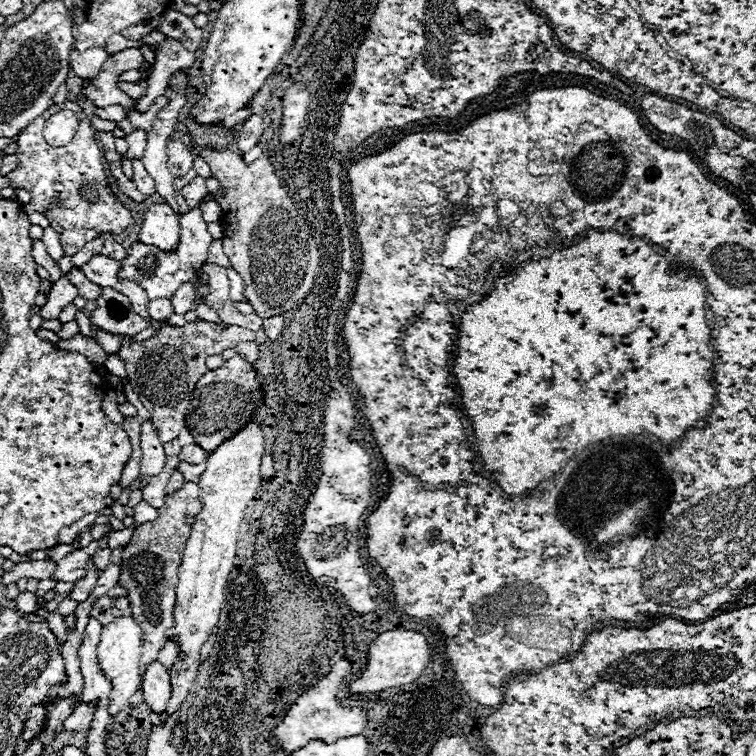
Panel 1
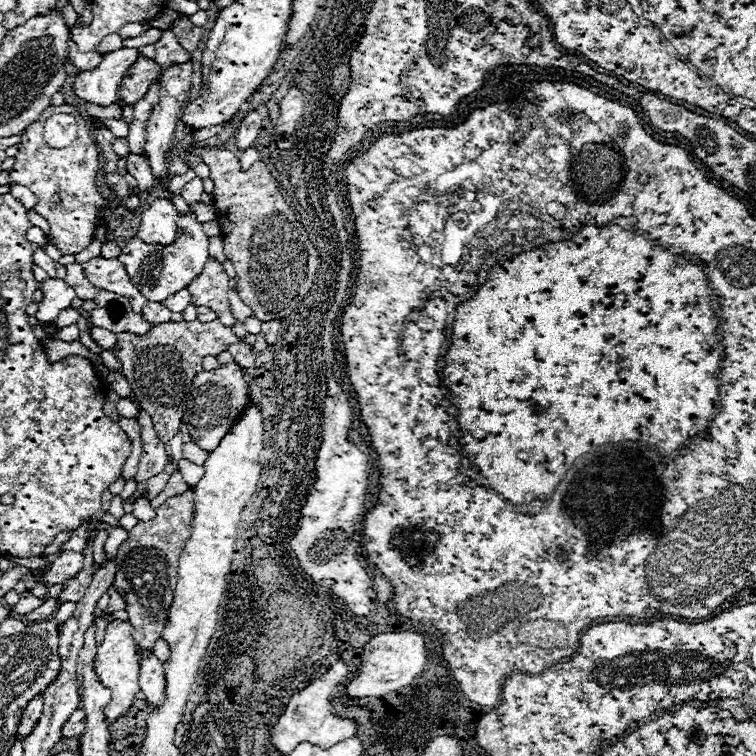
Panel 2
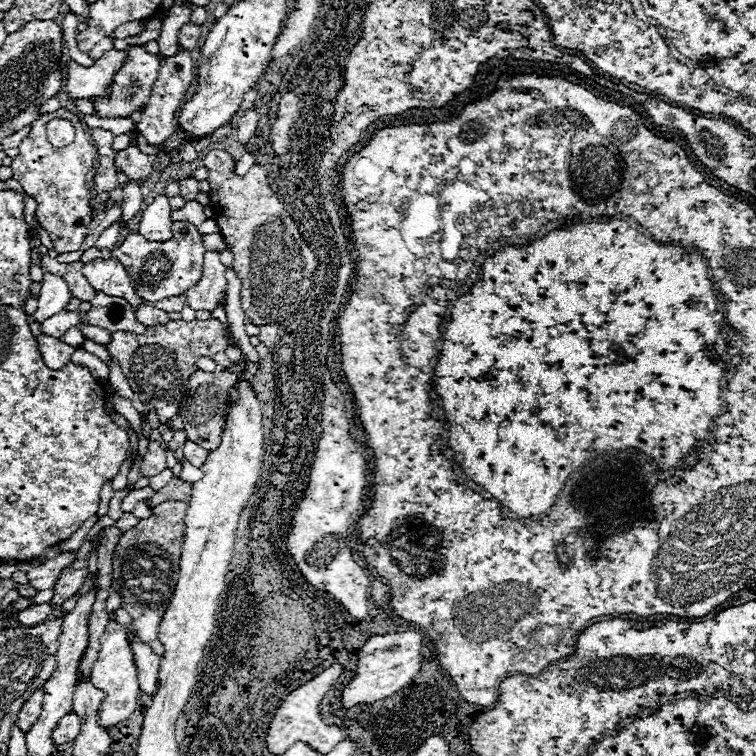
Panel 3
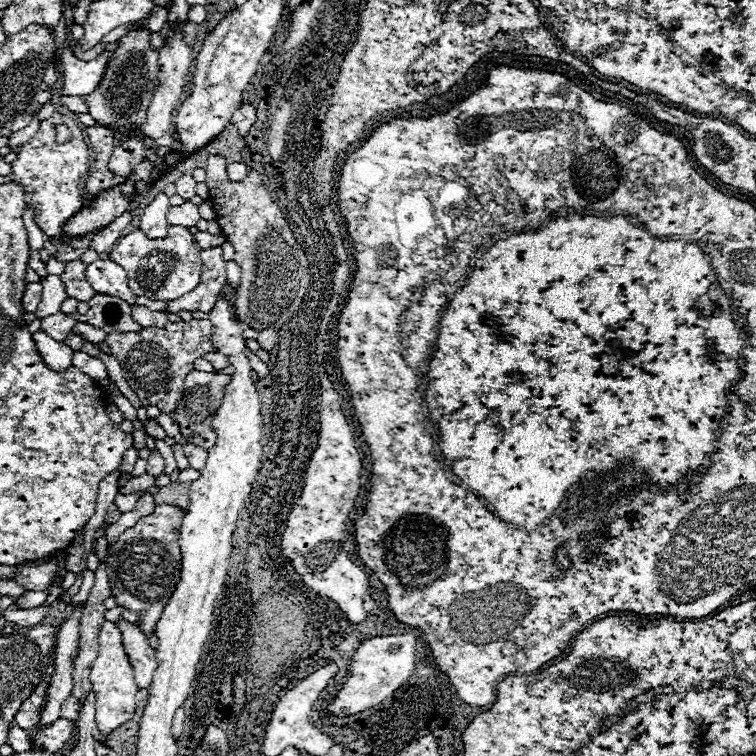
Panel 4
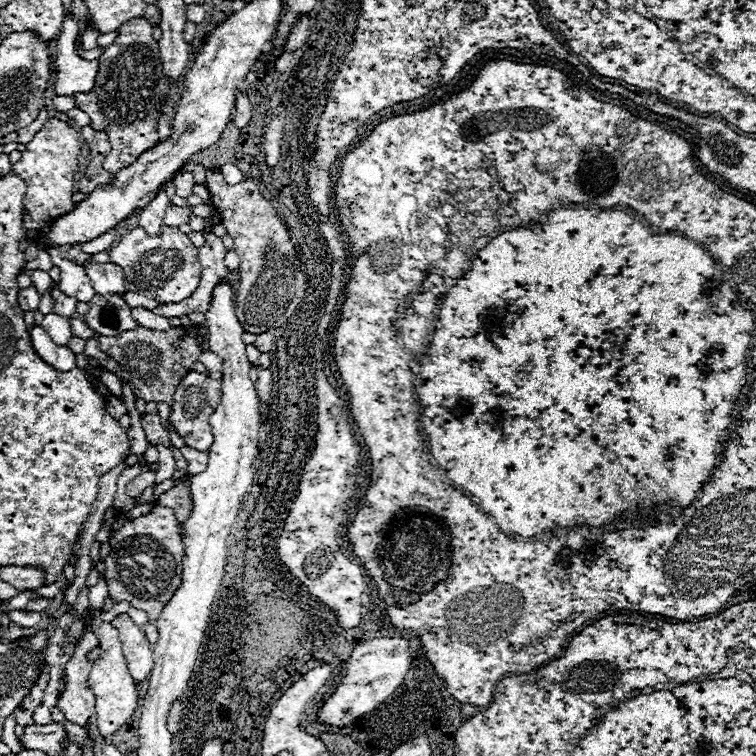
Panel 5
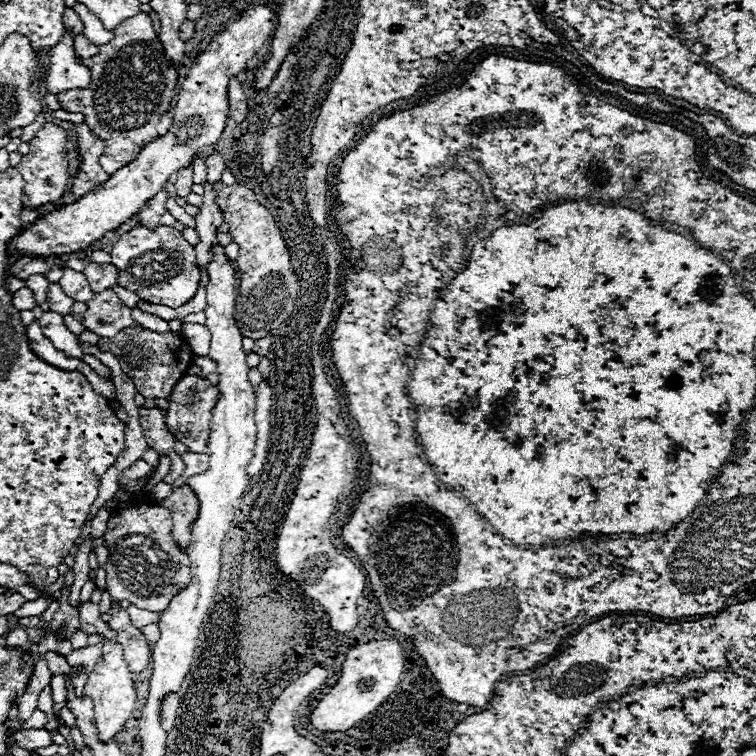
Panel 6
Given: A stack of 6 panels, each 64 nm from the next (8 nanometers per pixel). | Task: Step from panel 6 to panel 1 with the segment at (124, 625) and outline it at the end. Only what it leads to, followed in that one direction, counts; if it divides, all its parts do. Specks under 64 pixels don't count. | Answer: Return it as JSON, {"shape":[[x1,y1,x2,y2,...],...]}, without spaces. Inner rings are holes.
{"shape":[[160,662,148,666,148,672,144,674,142,682,142,692,144,702,152,712,156,714,166,712,166,704,172,696,172,684,170,684,170,672]]}

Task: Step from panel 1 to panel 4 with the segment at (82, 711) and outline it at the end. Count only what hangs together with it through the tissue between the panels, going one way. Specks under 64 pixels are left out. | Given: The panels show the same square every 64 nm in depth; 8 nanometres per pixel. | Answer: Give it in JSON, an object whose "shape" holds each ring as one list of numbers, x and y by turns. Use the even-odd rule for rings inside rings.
{"shape":[[60,718,60,720,56,720,52,726,48,726,48,728,44,728,44,730,32,728,30,732,32,732,32,736,34,736,34,740,36,740,38,746,44,744,44,750,46,750,46,752,56,754,64,744,72,742,74,726,76,726,74,720]]}

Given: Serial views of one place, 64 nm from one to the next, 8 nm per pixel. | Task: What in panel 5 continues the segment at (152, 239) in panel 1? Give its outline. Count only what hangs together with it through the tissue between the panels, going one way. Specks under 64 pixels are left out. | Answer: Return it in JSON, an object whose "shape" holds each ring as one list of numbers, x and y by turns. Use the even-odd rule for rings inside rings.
{"shape":[[160,190,156,194,156,198,140,212,138,222,146,232,150,232,150,236,160,234,160,228,164,226,164,212,166,212,168,206,170,206,170,198,166,196,164,190]]}

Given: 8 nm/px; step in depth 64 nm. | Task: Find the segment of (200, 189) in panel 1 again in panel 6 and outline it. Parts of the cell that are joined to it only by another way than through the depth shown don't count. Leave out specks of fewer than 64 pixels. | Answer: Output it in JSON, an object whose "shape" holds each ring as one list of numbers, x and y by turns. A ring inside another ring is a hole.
{"shape":[[182,168,182,170,178,170,176,172,176,176,172,178,172,182,174,182,174,186,176,186,176,192,178,192,178,196,182,196,182,198,186,198,190,192,192,192,192,168]]}

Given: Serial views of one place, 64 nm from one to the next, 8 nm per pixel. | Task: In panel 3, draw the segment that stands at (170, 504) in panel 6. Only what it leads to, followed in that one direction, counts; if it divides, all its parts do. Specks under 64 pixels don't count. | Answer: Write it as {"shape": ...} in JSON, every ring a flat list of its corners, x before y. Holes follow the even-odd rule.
{"shape":[[172,476,172,480,162,488,158,490,148,502,150,504,162,504,166,500,190,500,190,484,180,480,178,476]]}

